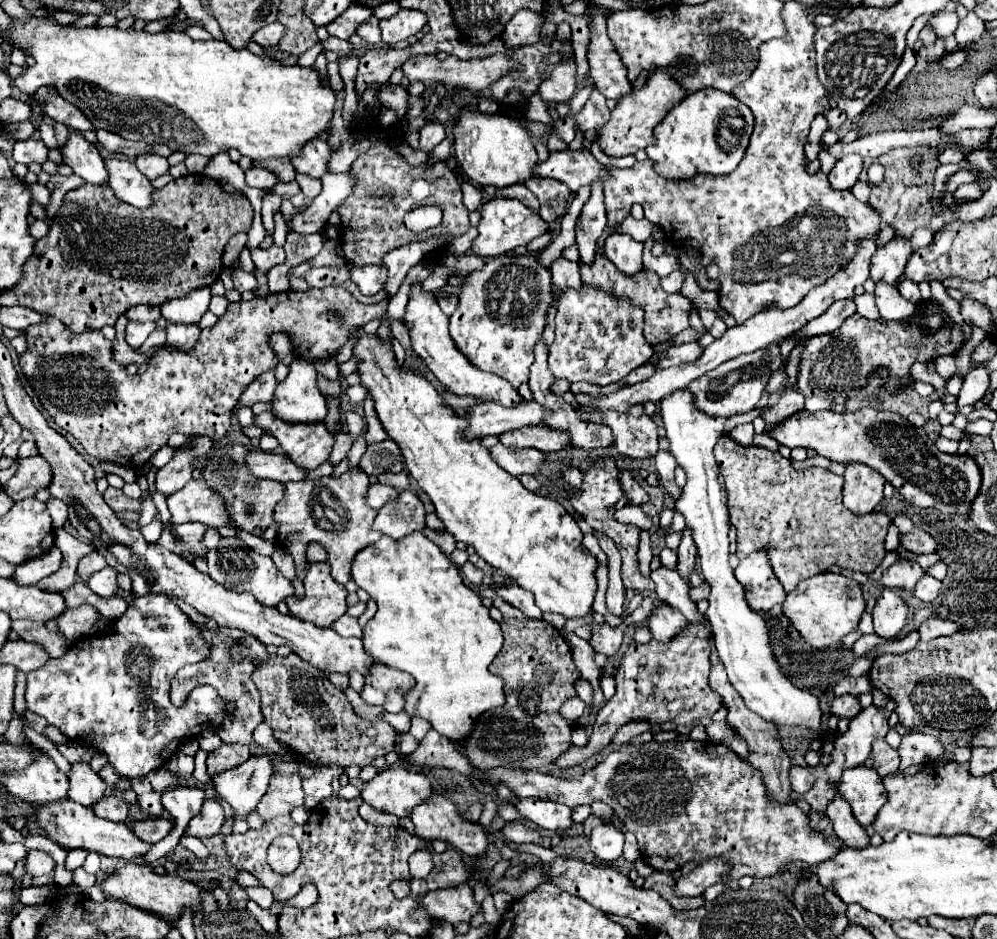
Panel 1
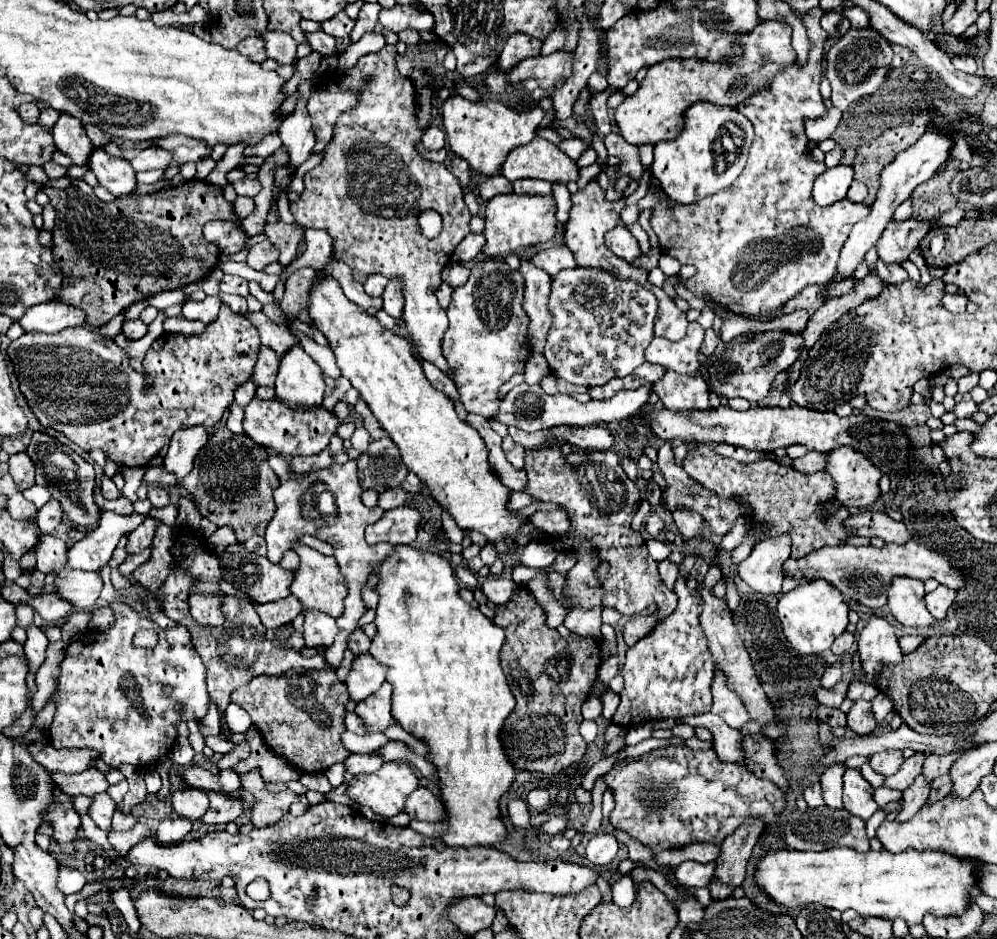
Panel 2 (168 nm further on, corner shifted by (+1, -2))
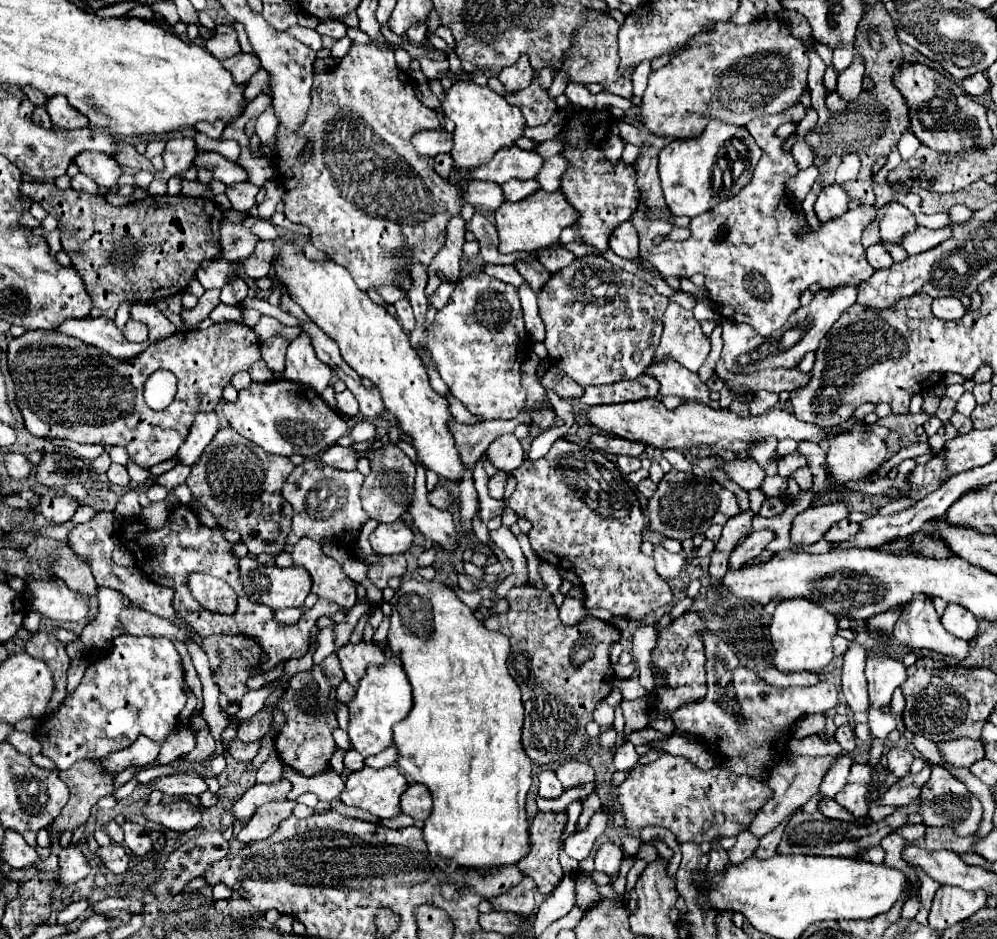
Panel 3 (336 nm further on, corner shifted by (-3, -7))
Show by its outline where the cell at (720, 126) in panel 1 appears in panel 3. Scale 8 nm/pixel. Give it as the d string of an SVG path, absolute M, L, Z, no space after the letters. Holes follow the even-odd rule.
M710 121L700 137L676 139L660 151L660 179L672 215L696 217L738 195L752 179L762 151L744 127Z

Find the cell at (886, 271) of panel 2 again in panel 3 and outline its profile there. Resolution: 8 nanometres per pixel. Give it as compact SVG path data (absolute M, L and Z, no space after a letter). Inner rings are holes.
M876 243L876 245L872 245L872 247L866 249L866 261L874 269L888 269L888 265L894 263L892 257L890 257L890 253L880 243Z

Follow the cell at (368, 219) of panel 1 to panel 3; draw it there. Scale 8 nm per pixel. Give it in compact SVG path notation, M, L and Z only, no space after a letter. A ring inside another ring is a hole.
M354 43L334 69L314 73L310 97L310 109L298 131L288 131L284 125L278 125L276 131L274 165L284 187L284 215L292 223L306 225L312 245L338 265L344 265L362 291L390 279L396 279L406 291L408 265L412 261L432 263L444 247L450 217L458 215L462 207L458 189L434 171L434 159L418 155L410 143L416 129L440 127L440 115L418 101L412 79L396 67L394 49L378 47L376 43ZM308 143L312 145L312 157L302 161L300 157ZM402 251L412 251L412 255L404 257L400 255Z

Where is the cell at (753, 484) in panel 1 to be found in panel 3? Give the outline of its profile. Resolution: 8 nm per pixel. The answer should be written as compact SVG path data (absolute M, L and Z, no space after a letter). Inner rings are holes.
M668 449L668 451L662 451L662 457L678 471L684 471L684 473L692 473L692 465L684 459L684 455L680 451L674 451L674 449Z

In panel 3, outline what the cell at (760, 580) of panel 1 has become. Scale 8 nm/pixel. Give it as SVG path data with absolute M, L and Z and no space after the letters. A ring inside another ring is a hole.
M828 503L828 505L816 505L808 507L804 513L794 517L790 537L794 545L810 545L822 539L822 535L838 521L848 517L846 503Z

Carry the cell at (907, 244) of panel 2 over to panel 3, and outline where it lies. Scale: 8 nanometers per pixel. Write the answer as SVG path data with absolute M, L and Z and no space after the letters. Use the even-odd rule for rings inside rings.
M896 201L886 205L884 217L890 217L888 225L884 223L884 227L882 227L882 221L880 221L880 235L882 235L884 241L900 243L900 237L914 229L914 215L904 205L900 205Z

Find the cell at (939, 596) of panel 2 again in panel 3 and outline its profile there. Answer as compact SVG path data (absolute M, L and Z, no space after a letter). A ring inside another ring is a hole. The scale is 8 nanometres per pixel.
M950 603L946 607L942 625L944 629L948 629L948 633L964 641L972 641L978 635L978 621L972 617L972 613L968 613L964 607L956 603Z

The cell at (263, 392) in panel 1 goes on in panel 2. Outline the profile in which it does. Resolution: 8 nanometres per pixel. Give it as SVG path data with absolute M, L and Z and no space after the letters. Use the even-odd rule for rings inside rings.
M262 346L260 348L260 360L256 362L252 382L256 386L270 386L270 388L274 388L278 366L280 366L280 358L276 356L276 352L266 348L266 346Z

